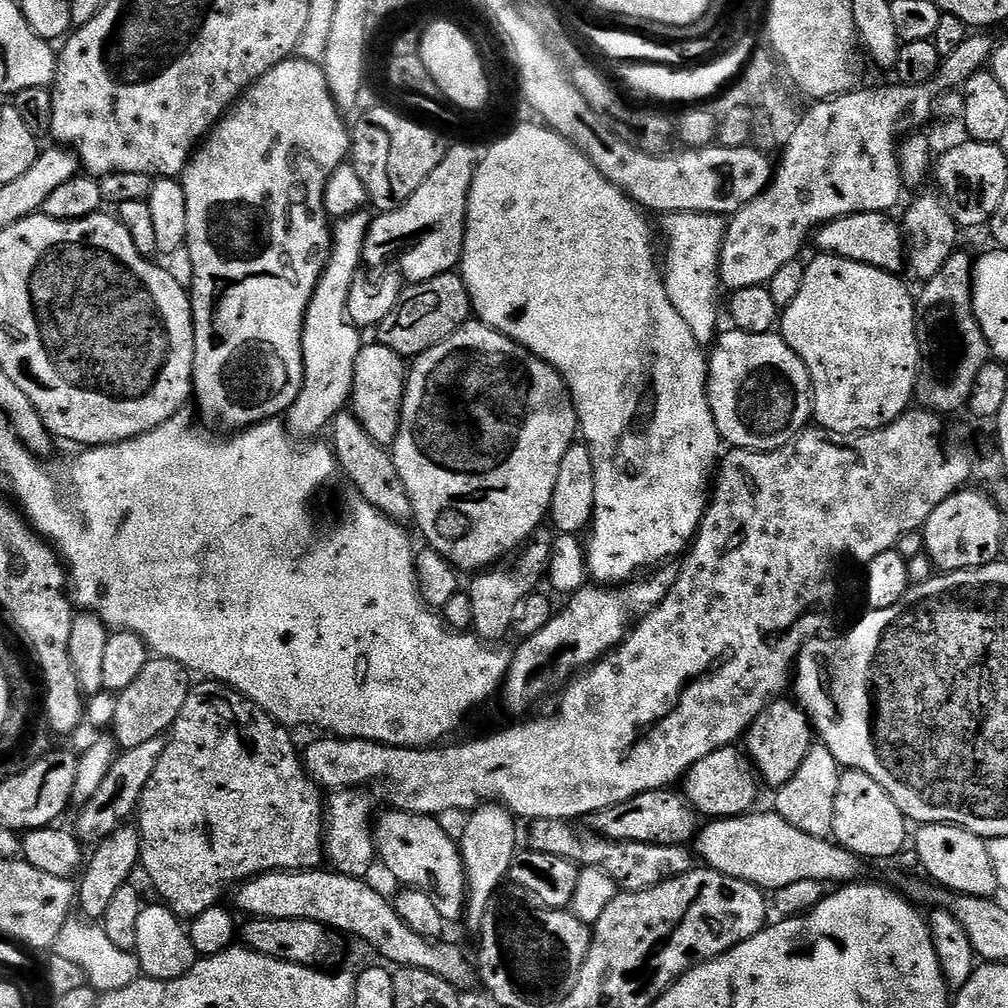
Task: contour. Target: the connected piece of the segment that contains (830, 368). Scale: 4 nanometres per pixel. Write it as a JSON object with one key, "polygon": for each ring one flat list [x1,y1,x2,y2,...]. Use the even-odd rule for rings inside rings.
{"polygon":[[816,254,816,257,806,264,806,279,802,282,802,291,798,293,798,298,790,302,790,306,783,309,778,321,779,335,784,337,784,341,802,358,806,370,812,379,812,411,814,420,819,427,827,432,842,434,843,436,854,436,861,432,871,432,876,428,884,428,888,424,893,424,900,415,909,411,916,394,916,380,920,377,920,334,916,323,916,300,908,293,908,288,899,280,900,276,884,272,882,269,872,265,864,265,862,262,850,261,844,257,827,254]]}

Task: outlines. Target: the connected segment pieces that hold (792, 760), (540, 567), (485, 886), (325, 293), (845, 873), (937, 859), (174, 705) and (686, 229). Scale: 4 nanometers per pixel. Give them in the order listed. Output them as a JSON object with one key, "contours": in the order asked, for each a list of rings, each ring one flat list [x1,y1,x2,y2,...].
{"contours":[[[788,698,775,700,769,708,762,710,762,714,758,714,758,718,746,733,747,755,751,756,761,781,767,787,769,784,769,789,772,790,782,787,786,782,790,782,790,778,794,778,794,774,798,774,806,754,814,747,814,729,811,720,799,703,789,700]],[[533,539,511,562,493,566,471,577,472,585,467,585,466,591,474,606,472,628,481,640,500,642,496,640,502,639,508,631,511,633,528,597,540,588,540,579,543,581,547,577,552,545,548,540,540,539]],[[500,802,481,803,468,818,469,820,464,824,464,833,459,833,458,843,460,852,463,854,464,869,468,879,466,920,469,920,473,926,479,926,484,923,484,915,490,902,508,880,512,859,516,857,518,851,518,845,516,845,518,820]],[[367,211,356,212,335,225,332,234,332,256,316,287,316,293,304,319,302,350,304,351,304,385,298,398,286,413,288,435,308,442,327,429,338,413,349,407,354,386,354,366,362,347,361,329,348,317,348,299,354,274,361,271,364,239,370,216]],[[774,810,760,811,716,818,705,823,694,841,695,855,699,859,701,856,704,859,701,861,713,872,750,882,765,890,794,886,794,882,807,880,822,880,832,886,843,886,861,879,861,857,831,839,802,834,798,826,790,826,790,822]],[[959,824,919,825,914,832,914,849,920,859,919,867,925,872,923,875,939,887,978,898,995,897,1001,889,998,874,994,874,994,862,990,862,988,841]],[[163,658,148,659,142,674,138,674,138,678,134,678,126,690,118,693,118,710,114,713,110,729,117,745,121,749,133,748,150,742,150,738,171,733,178,714,182,714,182,706,186,706,192,685,188,669,178,662]],[[669,212,663,220,664,236,668,239,668,261,663,261,662,271,670,302,674,302,674,310,682,314,696,340,715,341,718,336,716,323,720,316,722,320,720,255,726,233,725,217,702,212]]]}

